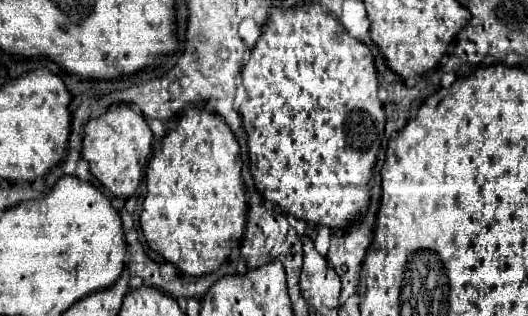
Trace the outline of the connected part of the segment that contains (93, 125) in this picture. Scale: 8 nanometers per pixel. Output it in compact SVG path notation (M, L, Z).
M116 103L106 109L104 115L90 119L84 125L82 157L90 165L90 173L116 197L130 197L148 165L152 149L152 131L140 113L134 113L128 103Z

